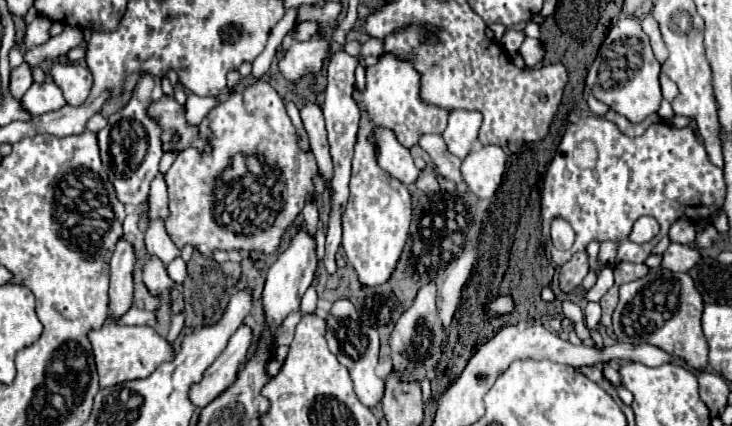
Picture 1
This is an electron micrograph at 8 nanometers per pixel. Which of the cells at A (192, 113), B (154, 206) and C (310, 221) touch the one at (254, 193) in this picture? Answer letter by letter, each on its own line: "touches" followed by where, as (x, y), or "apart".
A: touches (207, 114)
B: touches (167, 197)
C: touches (305, 205)

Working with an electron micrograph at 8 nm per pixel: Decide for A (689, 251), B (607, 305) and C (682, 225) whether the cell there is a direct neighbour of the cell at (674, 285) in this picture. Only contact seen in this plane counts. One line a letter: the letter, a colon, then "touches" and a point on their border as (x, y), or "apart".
A: touches (673, 270)
B: touches (615, 307)
C: apart

